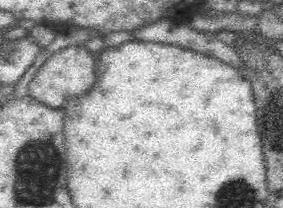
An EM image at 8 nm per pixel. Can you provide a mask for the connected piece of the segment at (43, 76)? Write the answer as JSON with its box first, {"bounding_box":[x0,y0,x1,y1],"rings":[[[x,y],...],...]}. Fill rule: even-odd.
{"bounding_box":[27,43,98,108],"rings":[[[73,43],[54,52],[39,67],[35,76],[29,81],[27,93],[51,107],[63,108],[71,96],[85,94],[97,79],[96,67],[98,54],[94,54],[86,44]]]}

